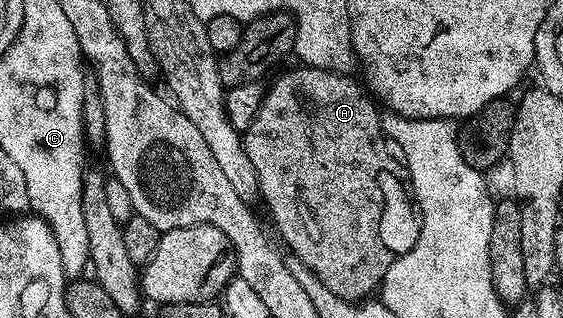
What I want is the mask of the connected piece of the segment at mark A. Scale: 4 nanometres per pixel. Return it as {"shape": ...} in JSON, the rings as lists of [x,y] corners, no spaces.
{"shape":[[[303,65],[299,69],[291,69],[283,73],[263,93],[263,101],[259,104],[257,115],[251,120],[243,133],[243,146],[249,155],[249,163],[259,176],[259,193],[267,200],[267,209],[275,220],[275,229],[283,236],[285,244],[291,248],[290,252],[298,257],[305,267],[309,267],[337,295],[346,301],[358,301],[372,296],[371,293],[383,284],[385,271],[391,266],[387,262],[387,249],[379,245],[379,233],[375,233],[375,225],[379,225],[379,189],[375,189],[375,169],[379,169],[379,137],[383,133],[383,122],[380,110],[375,110],[377,101],[362,84],[358,85],[354,76],[346,73],[334,73],[328,69],[318,69],[312,65]]]}

